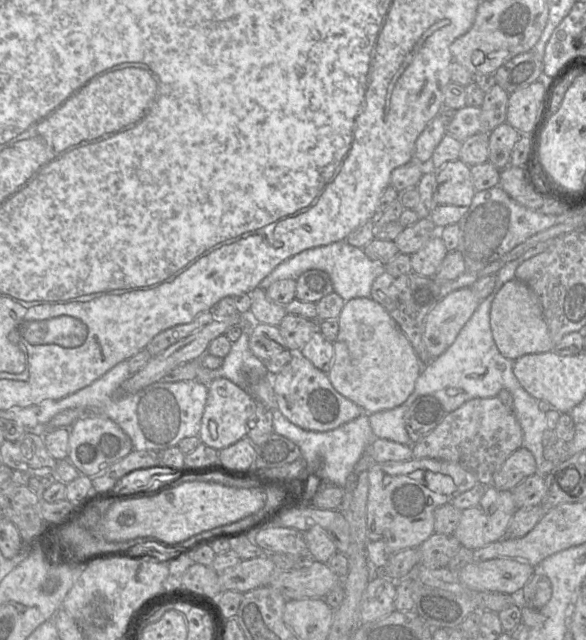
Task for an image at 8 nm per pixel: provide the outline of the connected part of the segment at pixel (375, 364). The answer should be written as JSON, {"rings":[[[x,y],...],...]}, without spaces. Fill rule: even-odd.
{"rings":[[[369,297],[346,301],[337,320],[339,331],[333,342],[334,359],[327,373],[334,389],[367,414],[391,410],[405,402],[414,390],[422,363],[394,319],[379,303]]]}

